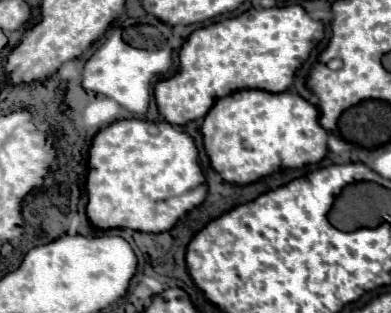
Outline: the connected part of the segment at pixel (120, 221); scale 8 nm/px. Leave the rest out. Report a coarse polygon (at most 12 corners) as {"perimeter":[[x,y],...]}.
{"perimeter":[[124,119],[90,147],[88,219],[162,233],[208,193],[194,139]]}

